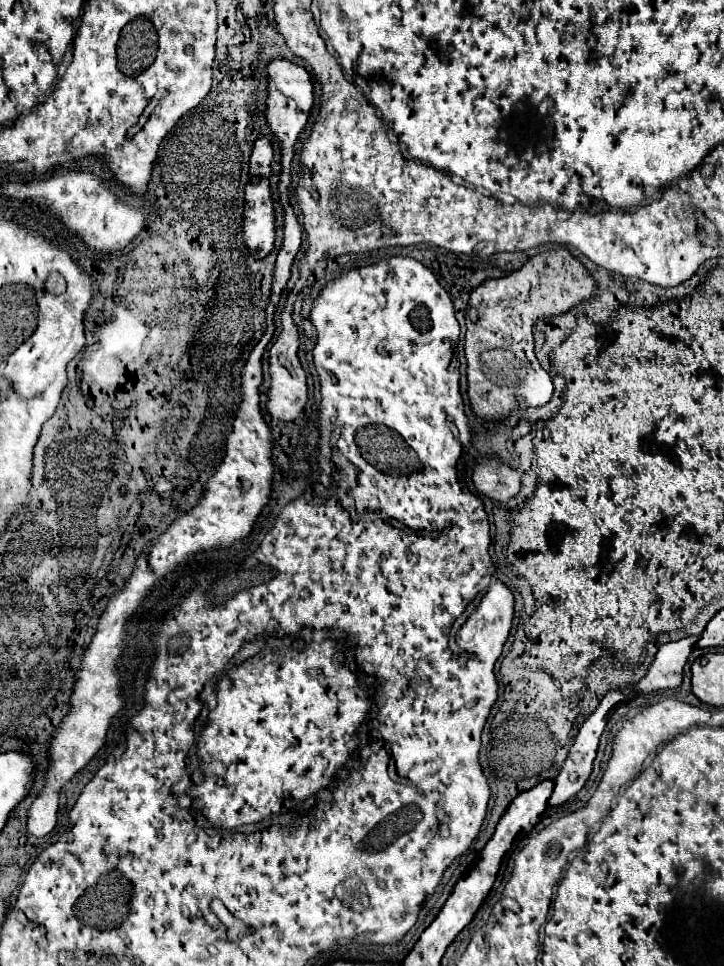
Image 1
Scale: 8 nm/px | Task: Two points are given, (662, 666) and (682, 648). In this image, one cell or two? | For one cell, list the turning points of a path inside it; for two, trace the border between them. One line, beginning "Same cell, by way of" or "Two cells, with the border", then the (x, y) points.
Same cell, by way of (671, 655)

